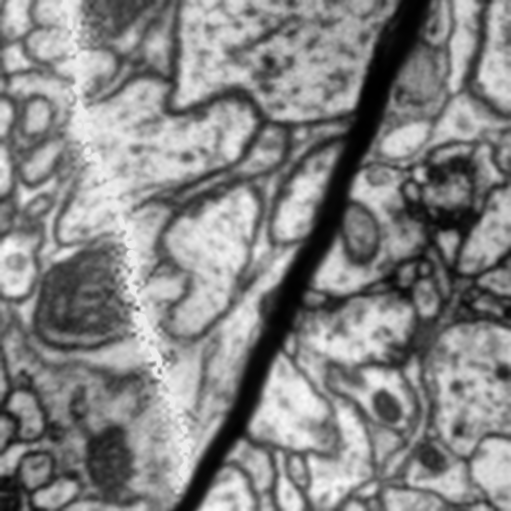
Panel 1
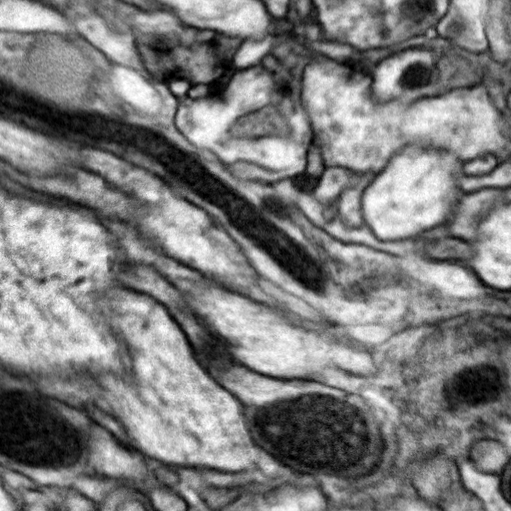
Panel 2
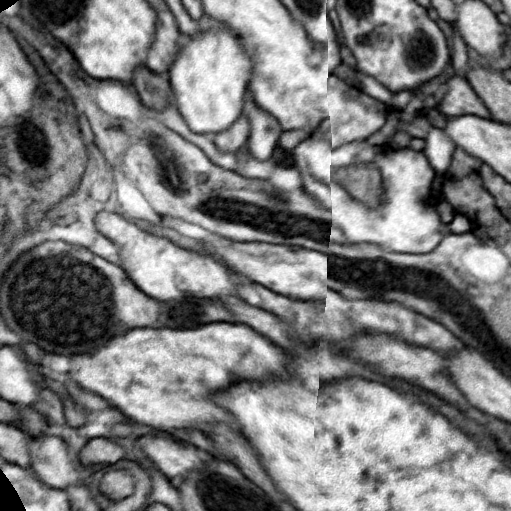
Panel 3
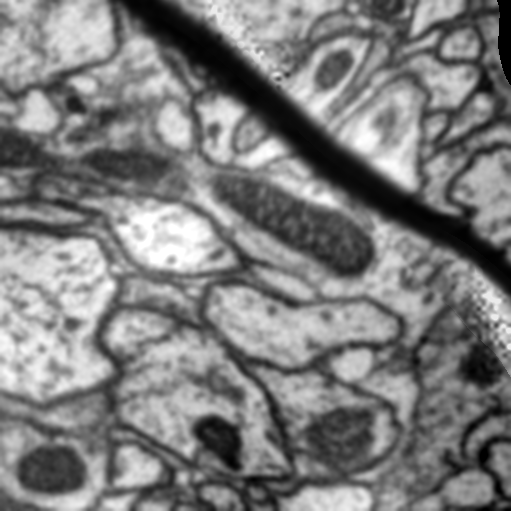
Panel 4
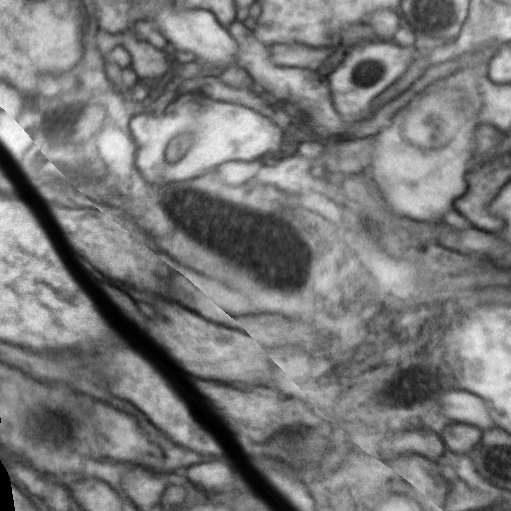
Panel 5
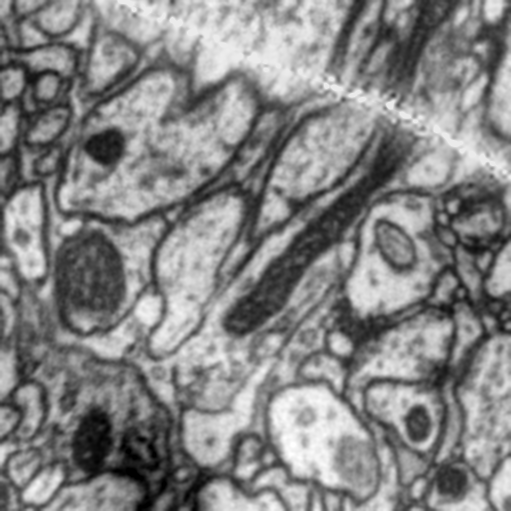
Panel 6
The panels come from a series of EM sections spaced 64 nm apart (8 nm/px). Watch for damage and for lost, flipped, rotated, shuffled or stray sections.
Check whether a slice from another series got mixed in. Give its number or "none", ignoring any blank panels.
none

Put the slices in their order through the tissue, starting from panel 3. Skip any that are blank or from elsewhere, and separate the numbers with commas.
3, 2, 1, 6, 4, 5

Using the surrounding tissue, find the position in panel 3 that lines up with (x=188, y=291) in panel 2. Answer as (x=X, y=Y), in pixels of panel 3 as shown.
(x=247, y=300)

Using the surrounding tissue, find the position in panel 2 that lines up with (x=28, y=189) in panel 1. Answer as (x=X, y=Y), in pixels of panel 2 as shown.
(x=191, y=507)

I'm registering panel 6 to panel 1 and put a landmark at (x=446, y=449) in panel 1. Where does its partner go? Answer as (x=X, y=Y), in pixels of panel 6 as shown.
(x=466, y=468)

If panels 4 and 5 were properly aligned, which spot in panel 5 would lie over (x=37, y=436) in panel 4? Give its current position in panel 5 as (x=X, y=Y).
(x=35, y=387)

